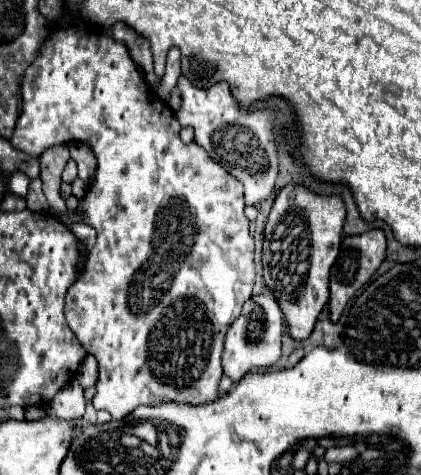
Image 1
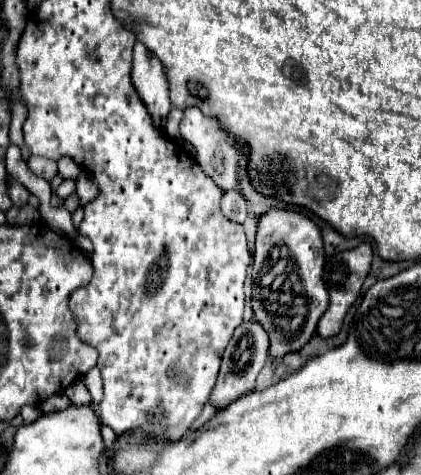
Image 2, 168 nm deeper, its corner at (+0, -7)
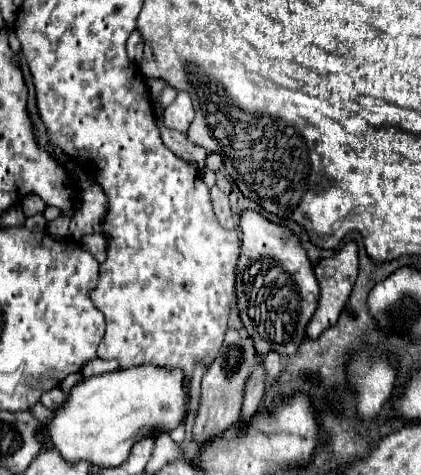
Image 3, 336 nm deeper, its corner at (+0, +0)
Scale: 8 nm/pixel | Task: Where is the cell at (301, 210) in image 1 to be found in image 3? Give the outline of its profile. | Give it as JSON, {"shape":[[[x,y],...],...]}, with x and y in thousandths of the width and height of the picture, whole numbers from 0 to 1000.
{"shape":[[[577,442],[568,459],[572,543],[563,552],[563,648],[587,707],[606,716],[615,745],[658,741],[691,749],[724,716],[724,686],[758,632],[758,598],[743,560],[710,505],[677,476],[648,472],[615,446]]]}

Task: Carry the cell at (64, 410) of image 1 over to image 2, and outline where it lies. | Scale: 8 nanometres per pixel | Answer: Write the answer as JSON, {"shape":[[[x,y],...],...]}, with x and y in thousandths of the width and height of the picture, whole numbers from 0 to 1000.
{"shape":[[[135,827],[126,836],[116,836],[97,857],[102,857],[102,869],[121,869],[121,865],[140,865],[140,861],[154,861],[164,853],[164,840],[154,836],[154,827]]]}

